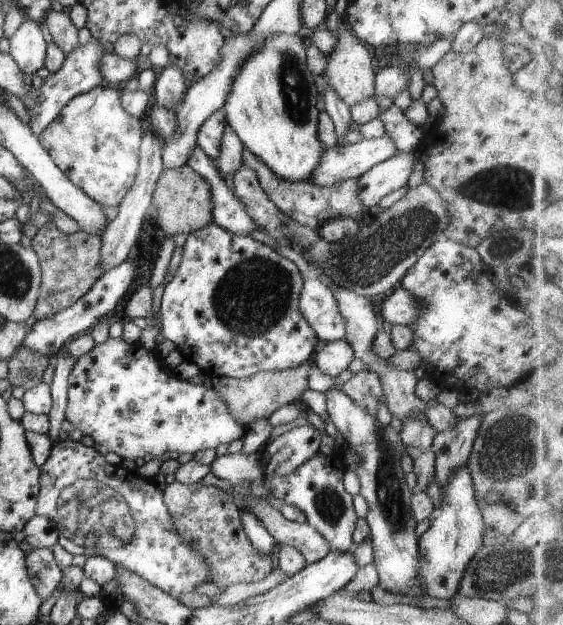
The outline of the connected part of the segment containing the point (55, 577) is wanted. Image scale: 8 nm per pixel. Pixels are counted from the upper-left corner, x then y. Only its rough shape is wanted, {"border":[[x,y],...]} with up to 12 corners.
{"border":[[50,548],[25,553],[34,589],[46,599],[63,578]]}

